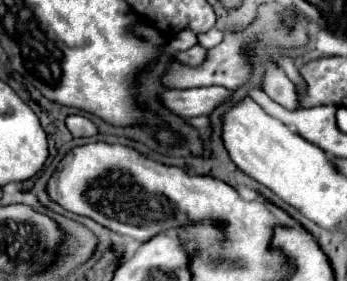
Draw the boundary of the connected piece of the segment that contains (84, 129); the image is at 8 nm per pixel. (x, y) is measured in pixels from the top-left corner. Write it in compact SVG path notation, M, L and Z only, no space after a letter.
M67 116L65 120L69 132L75 136L75 138L81 138L81 136L95 136L97 134L97 128L95 124L85 118L85 116Z

